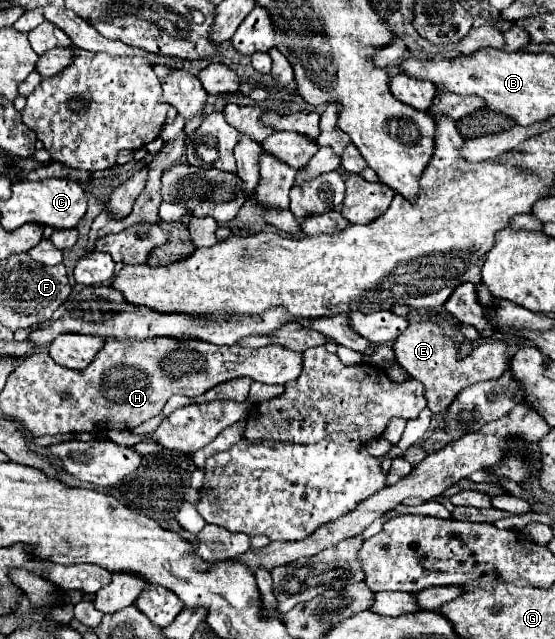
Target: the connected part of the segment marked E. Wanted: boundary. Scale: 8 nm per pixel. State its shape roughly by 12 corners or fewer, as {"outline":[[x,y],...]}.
{"outline":[[432,321],[410,323],[396,361],[446,411],[464,387],[508,369],[508,345],[490,339],[462,361]]}

